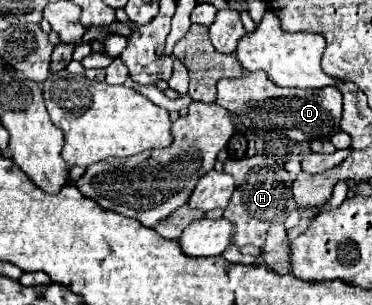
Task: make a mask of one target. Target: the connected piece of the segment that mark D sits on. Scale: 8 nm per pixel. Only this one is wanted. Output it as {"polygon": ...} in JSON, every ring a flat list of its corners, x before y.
{"polygon":[[243,72,239,78,219,80,215,104,231,112,231,120,243,136,263,136,269,130,283,130,295,142,329,140,335,132,339,132,343,110,341,92,337,88,323,88,321,92,279,88,265,72]]}

